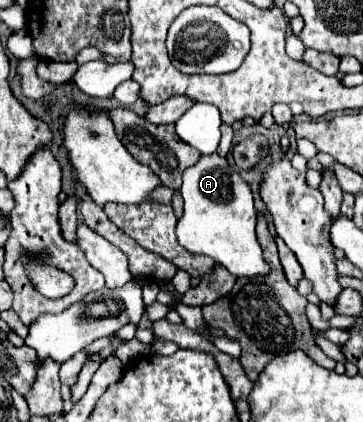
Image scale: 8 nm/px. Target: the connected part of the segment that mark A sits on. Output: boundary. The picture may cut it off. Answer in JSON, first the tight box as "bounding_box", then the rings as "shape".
{"bounding_box":[176,153,270,277],"shape":[[[218,153],[202,157],[196,165],[182,173],[180,191],[184,197],[184,211],[176,223],[176,239],[184,249],[214,259],[234,277],[256,277],[270,273],[254,231],[258,215],[254,209],[252,191],[238,171],[232,169],[228,159]]]}

